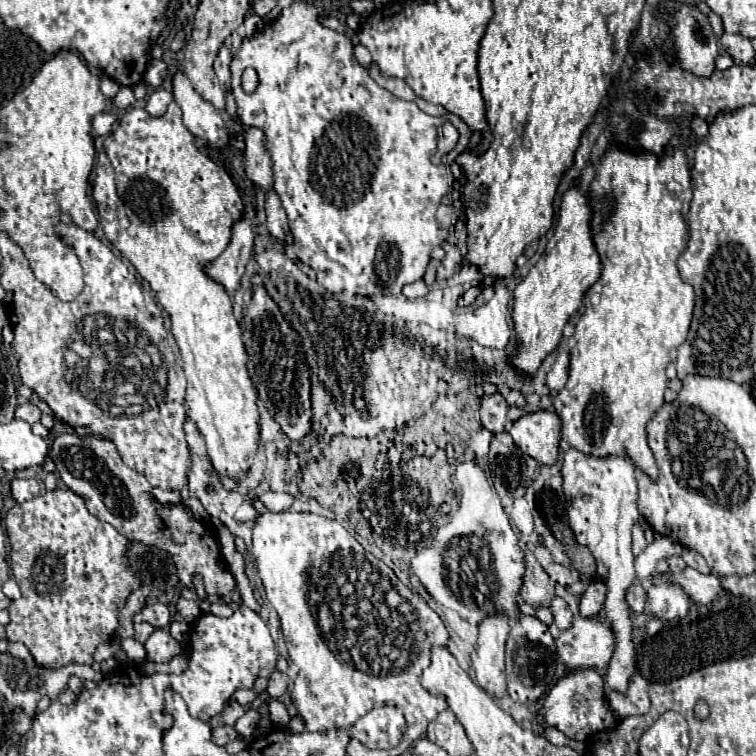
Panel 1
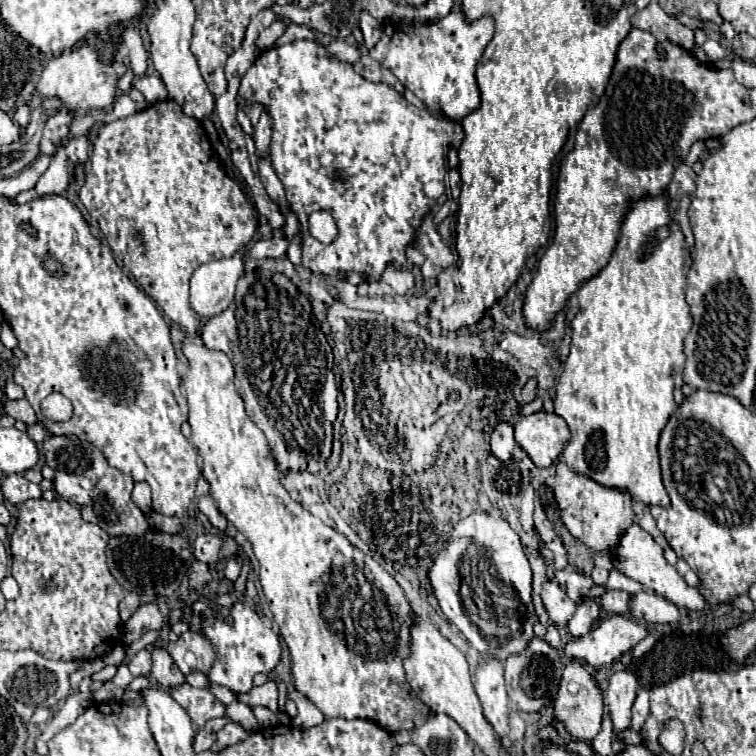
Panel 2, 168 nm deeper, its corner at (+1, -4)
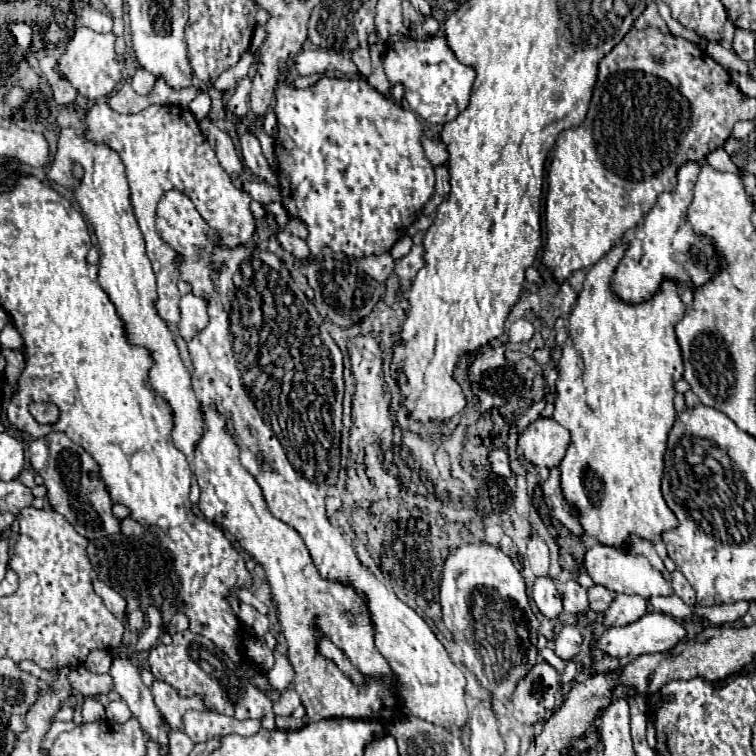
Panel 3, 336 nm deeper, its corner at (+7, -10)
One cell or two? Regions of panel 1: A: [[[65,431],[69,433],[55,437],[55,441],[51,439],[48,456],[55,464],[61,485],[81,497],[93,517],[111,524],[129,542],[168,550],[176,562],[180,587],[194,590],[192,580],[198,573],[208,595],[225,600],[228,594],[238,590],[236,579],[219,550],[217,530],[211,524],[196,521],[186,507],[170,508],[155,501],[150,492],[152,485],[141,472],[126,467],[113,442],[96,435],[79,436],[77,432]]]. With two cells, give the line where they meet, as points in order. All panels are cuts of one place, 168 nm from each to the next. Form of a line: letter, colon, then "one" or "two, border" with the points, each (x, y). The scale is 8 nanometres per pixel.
A: one

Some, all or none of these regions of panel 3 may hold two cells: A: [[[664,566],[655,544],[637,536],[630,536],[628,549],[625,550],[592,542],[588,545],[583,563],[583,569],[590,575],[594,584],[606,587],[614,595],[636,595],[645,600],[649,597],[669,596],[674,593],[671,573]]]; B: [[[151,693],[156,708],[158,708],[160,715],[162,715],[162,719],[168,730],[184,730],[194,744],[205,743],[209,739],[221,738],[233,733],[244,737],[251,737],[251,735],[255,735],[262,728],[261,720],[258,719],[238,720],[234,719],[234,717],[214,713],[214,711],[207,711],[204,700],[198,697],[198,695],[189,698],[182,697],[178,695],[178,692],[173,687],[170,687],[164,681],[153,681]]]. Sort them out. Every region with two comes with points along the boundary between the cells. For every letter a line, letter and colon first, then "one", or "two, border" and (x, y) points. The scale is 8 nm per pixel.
A: one
B: two, border (206, 711), (187, 710), (182, 716), (183, 729)

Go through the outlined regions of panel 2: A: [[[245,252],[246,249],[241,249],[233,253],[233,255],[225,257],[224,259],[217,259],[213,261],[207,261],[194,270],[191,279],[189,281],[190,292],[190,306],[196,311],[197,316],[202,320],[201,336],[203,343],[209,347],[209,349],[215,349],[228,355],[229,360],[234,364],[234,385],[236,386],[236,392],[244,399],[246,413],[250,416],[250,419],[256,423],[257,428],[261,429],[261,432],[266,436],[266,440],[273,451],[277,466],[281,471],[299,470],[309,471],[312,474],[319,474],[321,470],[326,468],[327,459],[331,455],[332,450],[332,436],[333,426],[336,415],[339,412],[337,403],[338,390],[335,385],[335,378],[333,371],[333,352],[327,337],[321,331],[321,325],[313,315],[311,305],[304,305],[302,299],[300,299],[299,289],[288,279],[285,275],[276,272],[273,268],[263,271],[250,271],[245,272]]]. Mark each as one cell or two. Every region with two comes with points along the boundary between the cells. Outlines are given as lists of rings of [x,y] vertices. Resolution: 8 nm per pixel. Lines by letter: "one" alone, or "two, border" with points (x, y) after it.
A: two, border (244, 271), (235, 284), (233, 299), (228, 306), (219, 313), (202, 321)

